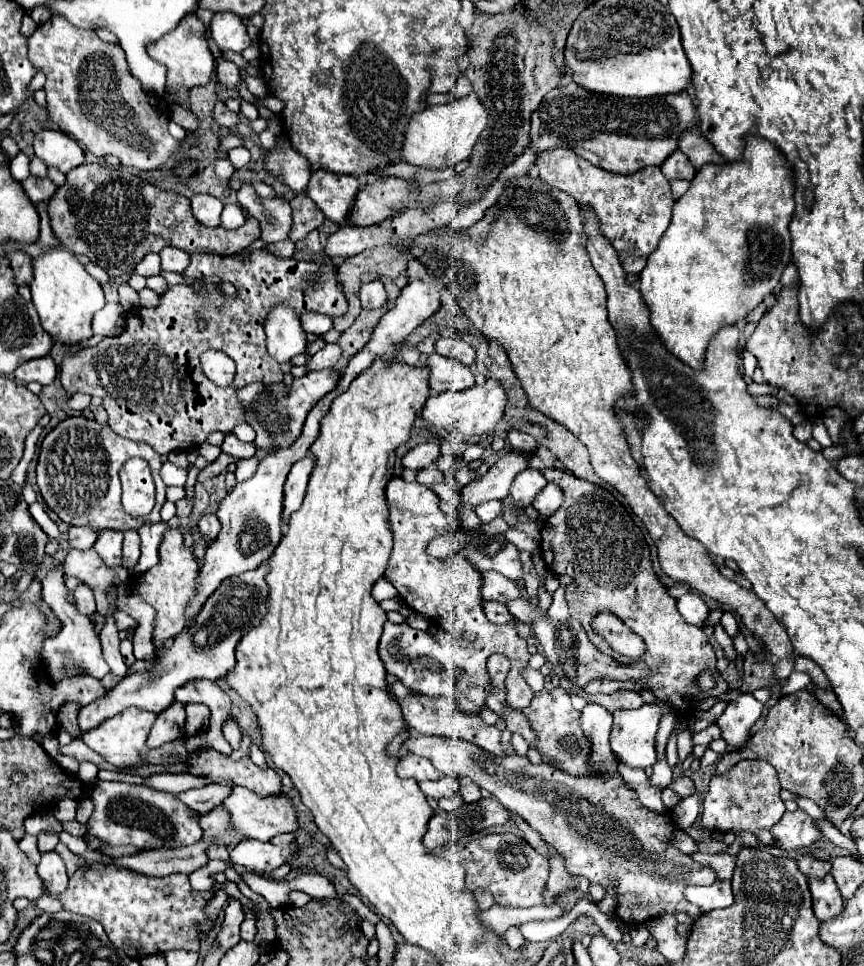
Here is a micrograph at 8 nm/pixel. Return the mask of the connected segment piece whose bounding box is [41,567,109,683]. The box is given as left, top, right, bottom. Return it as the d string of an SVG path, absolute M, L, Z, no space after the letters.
M57 567L53 571L49 571L43 581L43 601L49 603L49 607L53 609L53 613L63 621L63 629L55 635L55 637L47 637L43 641L43 649L41 649L41 657L47 663L47 671L51 681L61 681L67 675L75 675L75 673L87 673L95 679L103 679L109 673L109 665L103 659L103 651L101 651L101 641L99 635L93 627L93 623L89 621L89 617L81 615L73 603L67 601L67 589L63 583L63 569Z

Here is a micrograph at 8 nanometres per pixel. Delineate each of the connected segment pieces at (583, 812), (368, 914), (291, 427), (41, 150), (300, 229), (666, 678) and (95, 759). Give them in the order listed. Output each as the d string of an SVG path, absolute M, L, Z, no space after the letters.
M409 737L403 747L415 755L427 757L443 775L451 777L469 777L475 781L481 789L487 789L505 809L517 813L523 817L541 837L547 845L551 845L559 855L565 859L565 867L571 875L583 875L591 883L599 883L603 887L615 885L617 879L617 917L623 923L641 925L651 917L657 917L663 911L673 913L684 912L693 921L702 915L698 909L695 910L691 903L683 897L683 889L689 885L711 885L717 881L717 875L711 867L695 863L689 855L681 853L679 849L669 845L669 839L675 831L671 815L657 815L643 807L637 799L637 793L625 785L621 775L611 777L573 777L567 773L561 773L559 769L549 767L547 763L531 765L527 757L517 755L493 755L485 749L465 743L461 739L449 739L449 737Z
M341 895L341 899L345 899L345 901L357 911L357 915L359 915L363 921L369 921L369 923L373 923L373 925L379 923L379 917L377 917L359 897L355 897L355 895Z
M323 369L323 371L309 371L305 377L293 379L291 385L251 383L247 387L241 387L241 391L237 391L237 399L245 409L247 423L257 433L257 439L255 439L257 451L271 453L271 449L285 447L283 443L295 443L303 431L307 413L323 395L327 395L337 385L337 379L339 379L337 371Z
M39 131L35 135L33 149L35 157L39 157L47 167L57 167L63 173L83 163L83 149L79 147L79 143L61 131Z
M303 193L303 195L295 195L291 201L291 209L293 209L293 225L289 231L289 241L299 241L303 237L307 237L307 233L311 233L313 229L323 225L323 211Z
M541 469L541 473L565 493L563 505L547 519L541 531L541 555L553 573L569 573L573 577L565 593L571 617L579 617L589 633L597 613L609 611L617 615L647 645L641 657L653 671L647 687L657 699L667 701L681 721L689 721L693 717L691 705L707 697L693 685L693 679L701 671L717 671L717 657L707 635L701 627L685 623L677 613L675 599L651 569L649 547L641 529L615 495L561 469Z
M81 738L73 740L69 745L60 746L59 750L64 755L71 755L76 757L80 762L92 762L97 765L99 769L118 771L118 767L106 762L99 754L91 750Z

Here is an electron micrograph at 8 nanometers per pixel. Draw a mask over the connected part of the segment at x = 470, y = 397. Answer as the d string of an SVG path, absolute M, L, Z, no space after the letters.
M485 379L483 385L473 385L465 391L445 391L431 395L421 411L421 415L427 419L427 423L435 429L447 429L451 433L461 435L483 435L491 431L505 415L507 407L507 389L497 379Z

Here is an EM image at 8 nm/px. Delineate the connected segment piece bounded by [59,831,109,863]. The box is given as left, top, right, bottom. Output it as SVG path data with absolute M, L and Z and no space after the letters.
M61 831L61 833L59 833L59 839L61 839L61 843L67 845L73 853L85 857L87 861L105 861L105 863L109 861L107 855L99 855L99 853L91 851L91 849L87 847L87 843L85 843L83 837L73 837L73 835L69 835L67 831Z

